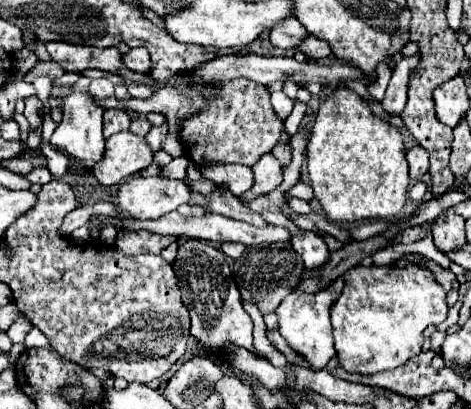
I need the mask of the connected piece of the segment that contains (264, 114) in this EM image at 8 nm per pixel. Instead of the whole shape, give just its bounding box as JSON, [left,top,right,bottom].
[180,79,284,167]

